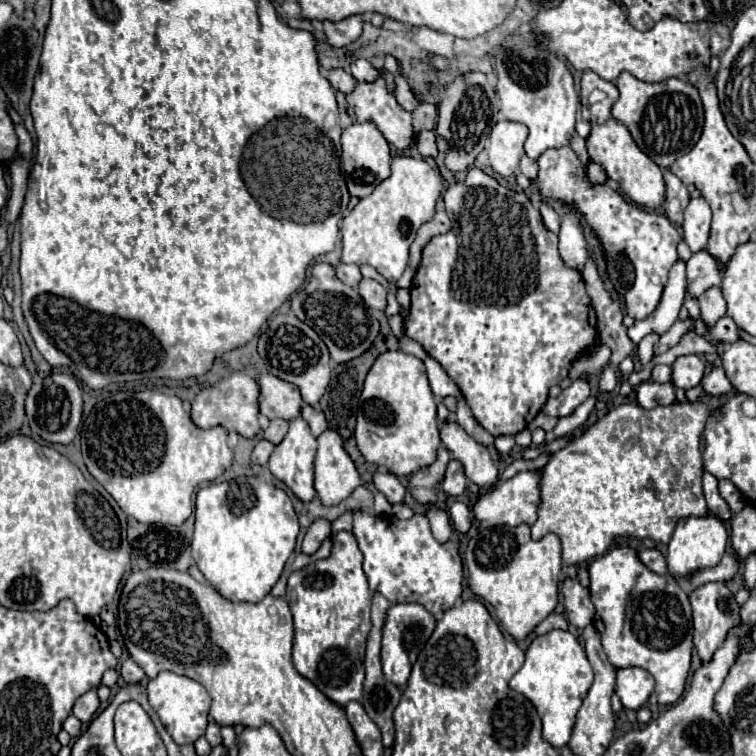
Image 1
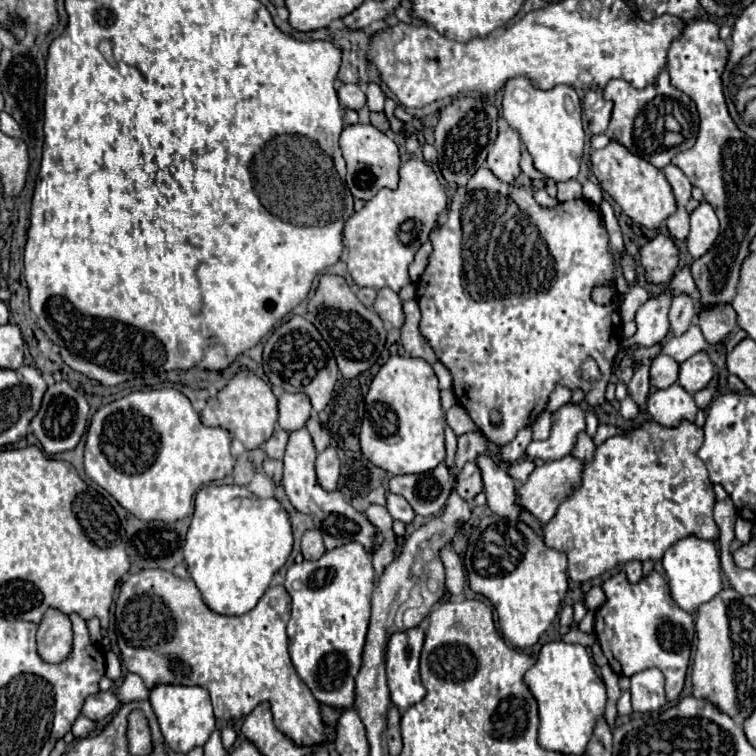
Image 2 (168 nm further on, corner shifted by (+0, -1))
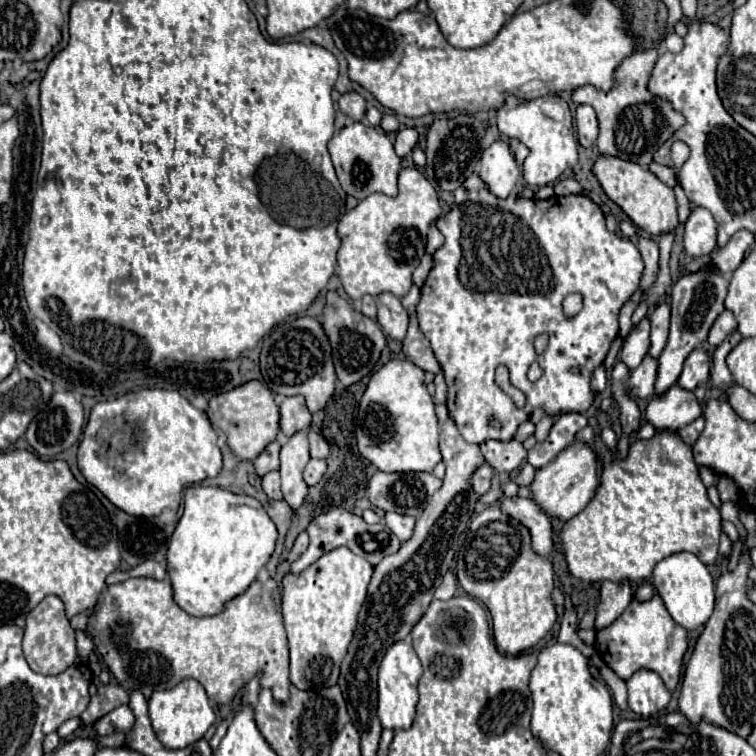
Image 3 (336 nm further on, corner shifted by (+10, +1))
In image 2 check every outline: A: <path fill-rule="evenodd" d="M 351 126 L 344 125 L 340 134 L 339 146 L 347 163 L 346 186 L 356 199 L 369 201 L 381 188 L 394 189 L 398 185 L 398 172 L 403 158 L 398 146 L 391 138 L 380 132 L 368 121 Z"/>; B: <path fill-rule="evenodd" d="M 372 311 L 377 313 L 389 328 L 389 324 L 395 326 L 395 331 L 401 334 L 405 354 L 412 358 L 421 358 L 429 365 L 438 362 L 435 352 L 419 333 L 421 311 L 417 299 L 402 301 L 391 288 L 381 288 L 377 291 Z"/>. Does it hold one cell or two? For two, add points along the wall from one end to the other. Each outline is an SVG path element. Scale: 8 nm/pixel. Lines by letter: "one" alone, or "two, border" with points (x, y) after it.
A: one
B: two, border (402, 301), (403, 321), (399, 330)

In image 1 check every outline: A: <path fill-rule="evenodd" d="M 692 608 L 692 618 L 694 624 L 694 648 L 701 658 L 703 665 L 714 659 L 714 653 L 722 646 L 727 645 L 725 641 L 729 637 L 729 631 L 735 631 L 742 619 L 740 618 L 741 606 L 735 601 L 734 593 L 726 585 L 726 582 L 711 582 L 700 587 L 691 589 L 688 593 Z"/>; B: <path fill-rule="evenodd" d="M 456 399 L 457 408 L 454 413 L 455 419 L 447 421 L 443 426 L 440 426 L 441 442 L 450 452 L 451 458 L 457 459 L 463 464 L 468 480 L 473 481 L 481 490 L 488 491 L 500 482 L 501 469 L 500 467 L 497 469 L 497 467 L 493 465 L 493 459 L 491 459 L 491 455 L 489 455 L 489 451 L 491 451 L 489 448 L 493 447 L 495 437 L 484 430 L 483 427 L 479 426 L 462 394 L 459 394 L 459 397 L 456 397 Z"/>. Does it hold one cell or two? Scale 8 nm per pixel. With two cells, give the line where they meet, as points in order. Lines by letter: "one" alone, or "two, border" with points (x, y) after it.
A: one
B: two, border (455, 419), (476, 442), (489, 447)

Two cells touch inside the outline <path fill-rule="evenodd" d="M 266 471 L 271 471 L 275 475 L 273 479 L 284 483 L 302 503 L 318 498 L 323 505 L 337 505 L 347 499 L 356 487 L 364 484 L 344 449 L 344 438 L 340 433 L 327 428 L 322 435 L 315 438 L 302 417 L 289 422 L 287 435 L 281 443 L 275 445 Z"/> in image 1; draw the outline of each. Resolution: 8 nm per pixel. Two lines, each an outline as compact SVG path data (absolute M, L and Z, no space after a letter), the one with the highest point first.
M298 417L289 422L289 429L283 441L275 445L266 471L271 471L276 481L284 483L302 503L308 503L316 498L314 487L314 459L318 449L317 438L311 433L307 422Z
M327 428L317 438L317 444L314 459L316 498L320 499L323 505L337 505L364 482L344 449L344 438L338 431Z

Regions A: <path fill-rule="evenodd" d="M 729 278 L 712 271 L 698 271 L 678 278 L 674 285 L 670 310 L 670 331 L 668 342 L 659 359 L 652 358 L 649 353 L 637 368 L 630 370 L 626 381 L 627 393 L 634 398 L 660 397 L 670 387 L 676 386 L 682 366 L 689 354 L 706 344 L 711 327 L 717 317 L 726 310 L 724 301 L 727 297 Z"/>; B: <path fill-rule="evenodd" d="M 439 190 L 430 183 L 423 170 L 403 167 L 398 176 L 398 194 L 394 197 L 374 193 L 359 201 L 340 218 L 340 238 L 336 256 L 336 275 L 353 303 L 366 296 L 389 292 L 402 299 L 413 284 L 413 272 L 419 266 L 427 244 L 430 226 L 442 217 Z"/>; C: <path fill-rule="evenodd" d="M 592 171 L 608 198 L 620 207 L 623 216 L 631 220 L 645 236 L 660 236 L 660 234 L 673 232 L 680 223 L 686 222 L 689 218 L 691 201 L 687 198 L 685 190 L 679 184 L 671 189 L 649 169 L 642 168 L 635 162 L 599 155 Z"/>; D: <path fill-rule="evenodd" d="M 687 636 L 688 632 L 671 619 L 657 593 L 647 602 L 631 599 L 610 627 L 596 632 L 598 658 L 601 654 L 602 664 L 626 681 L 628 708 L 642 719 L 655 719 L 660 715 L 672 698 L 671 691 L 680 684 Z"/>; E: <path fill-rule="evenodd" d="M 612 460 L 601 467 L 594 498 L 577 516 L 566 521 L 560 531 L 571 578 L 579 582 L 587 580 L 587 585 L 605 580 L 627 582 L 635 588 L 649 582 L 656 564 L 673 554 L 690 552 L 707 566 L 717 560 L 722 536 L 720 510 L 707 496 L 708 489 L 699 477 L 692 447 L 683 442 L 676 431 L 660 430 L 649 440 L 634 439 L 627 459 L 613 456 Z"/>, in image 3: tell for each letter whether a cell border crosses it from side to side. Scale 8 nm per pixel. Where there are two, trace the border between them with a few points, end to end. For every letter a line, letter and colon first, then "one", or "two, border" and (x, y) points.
A: two, border (657, 359), (656, 377), (653, 386), (654, 396)
B: one
C: two, border (673, 189), (672, 192), (676, 202), (676, 216), (680, 222)
D: two, border (626, 681), (639, 669), (651, 669), (660, 677), (670, 691)
E: one

